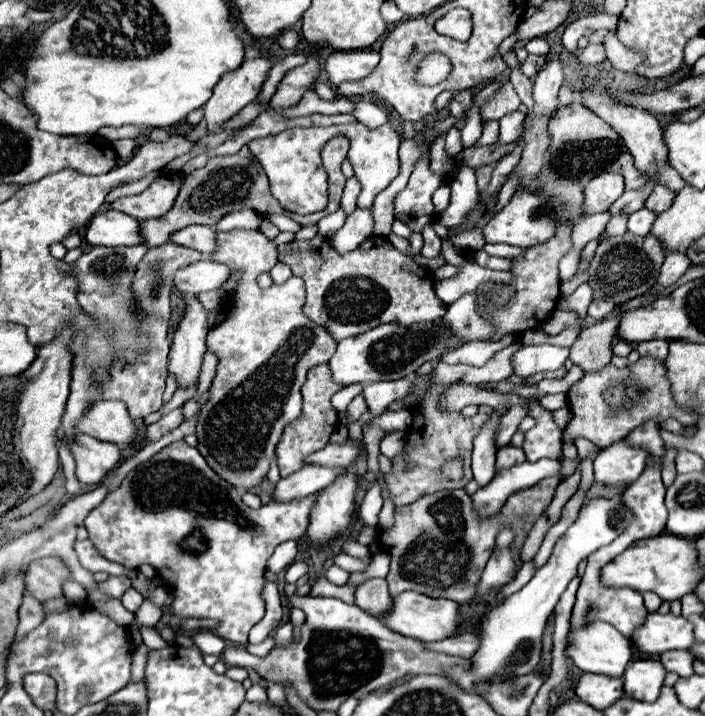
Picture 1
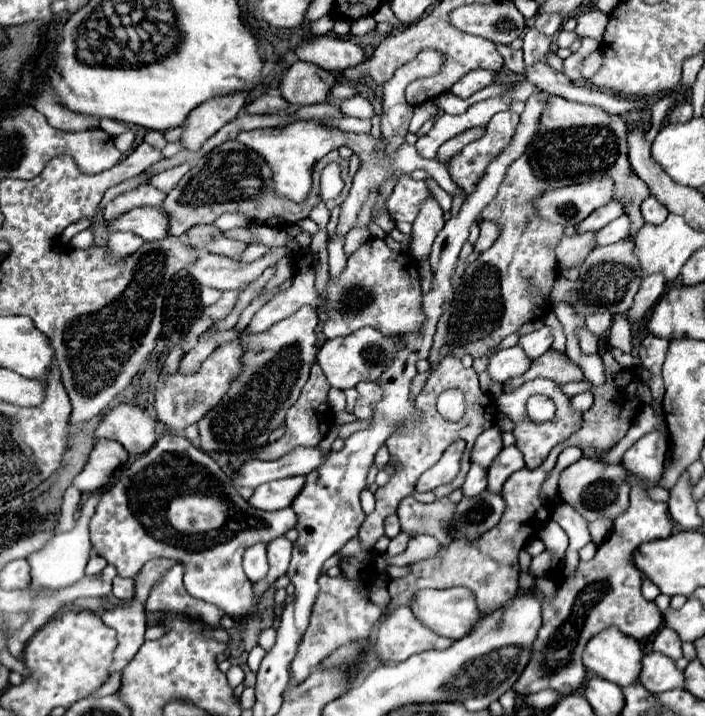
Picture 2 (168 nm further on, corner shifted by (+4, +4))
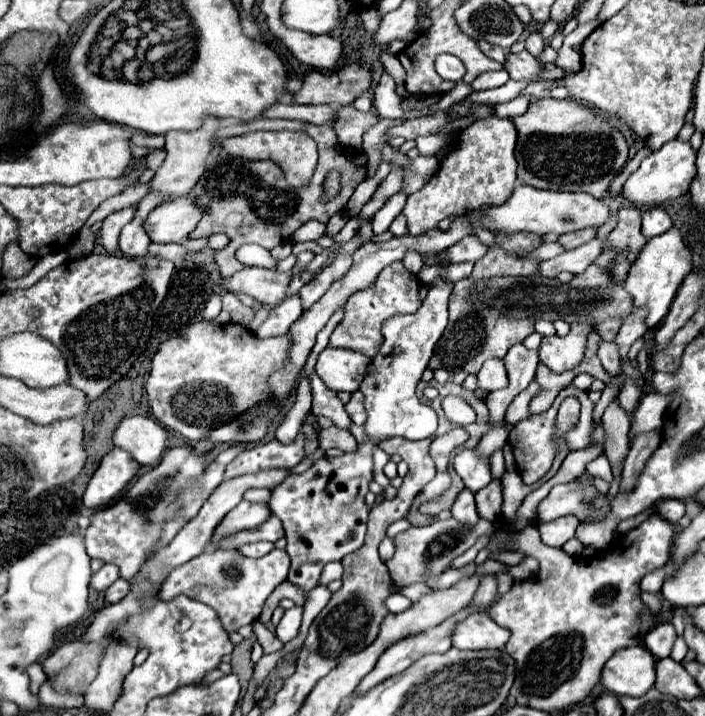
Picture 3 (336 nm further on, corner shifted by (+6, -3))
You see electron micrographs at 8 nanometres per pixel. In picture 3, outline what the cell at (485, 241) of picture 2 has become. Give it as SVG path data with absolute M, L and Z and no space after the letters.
M467 235L465 239L461 239L459 243L455 243L453 247L445 249L443 253L439 253L439 257L443 261L451 261L451 263L463 263L463 261L479 261L483 255L487 253L487 245L483 245L477 235Z

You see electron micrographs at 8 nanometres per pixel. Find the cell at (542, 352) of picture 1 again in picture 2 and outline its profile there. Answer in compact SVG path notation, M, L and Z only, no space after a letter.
M513 346L513 348L501 348L491 354L487 372L495 382L503 384L515 376L521 376L529 366L531 364L529 364L529 358L525 356L525 352L517 346Z

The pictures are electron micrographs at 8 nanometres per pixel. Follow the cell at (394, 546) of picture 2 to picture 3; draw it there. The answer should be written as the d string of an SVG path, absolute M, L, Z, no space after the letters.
M437 519L427 527L411 527L403 533L399 533L395 541L395 555L393 559L385 561L391 579L397 585L411 585L417 581L423 581L423 573L433 571L433 573L443 573L445 567L459 555L463 555L467 549L471 549L477 539L487 537L495 533L495 525L487 519L479 519L475 525L463 525L457 519Z

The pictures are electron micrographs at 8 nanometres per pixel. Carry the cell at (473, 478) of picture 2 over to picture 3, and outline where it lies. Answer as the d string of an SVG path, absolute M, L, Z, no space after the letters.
M465 487L465 489L457 495L455 505L451 507L451 513L453 513L453 517L459 519L461 523L467 523L467 525L475 523L475 521L479 519L477 507L475 507L475 493Z

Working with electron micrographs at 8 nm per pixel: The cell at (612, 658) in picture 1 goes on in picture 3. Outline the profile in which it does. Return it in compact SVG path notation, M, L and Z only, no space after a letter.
M641 645L615 651L601 671L601 685L615 695L645 695L655 681L655 657Z

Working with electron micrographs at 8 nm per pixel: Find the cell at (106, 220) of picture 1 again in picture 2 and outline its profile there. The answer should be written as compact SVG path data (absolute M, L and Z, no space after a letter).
M143 206L133 208L117 220L109 222L107 228L111 232L135 232L143 240L163 240L169 236L169 220L163 212L163 206Z

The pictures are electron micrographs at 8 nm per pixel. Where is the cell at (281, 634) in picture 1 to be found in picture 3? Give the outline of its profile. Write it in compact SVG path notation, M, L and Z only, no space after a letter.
M253 623L253 633L255 633L255 637L257 637L257 641L261 643L261 647L263 647L263 653L267 655L267 653L275 653L275 651L279 651L281 647L283 647L283 643L277 639L277 635L275 633L271 633L263 623Z

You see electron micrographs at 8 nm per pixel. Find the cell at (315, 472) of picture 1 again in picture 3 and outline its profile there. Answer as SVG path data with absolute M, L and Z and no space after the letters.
M241 501L235 509L231 509L223 523L219 523L217 527L217 533L213 535L211 539L211 545L219 543L225 535L231 535L231 533L237 533L241 529L251 529L251 527L257 527L259 523L267 521L271 517L271 509L269 509L269 503L249 503L249 501Z

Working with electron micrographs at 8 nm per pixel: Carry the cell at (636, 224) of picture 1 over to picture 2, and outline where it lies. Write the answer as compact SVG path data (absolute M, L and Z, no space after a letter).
M621 216L617 220L613 220L611 224L607 224L605 228L601 228L597 234L595 234L595 248L599 246L607 246L607 244L613 244L617 240L623 240L627 234L629 234L629 218L627 216Z

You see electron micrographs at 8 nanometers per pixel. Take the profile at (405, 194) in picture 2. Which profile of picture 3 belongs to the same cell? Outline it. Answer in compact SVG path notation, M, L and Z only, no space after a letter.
M399 213L395 217L395 221L391 223L389 231L395 235L395 237L401 237L401 235L407 235L407 217L403 217L403 213Z

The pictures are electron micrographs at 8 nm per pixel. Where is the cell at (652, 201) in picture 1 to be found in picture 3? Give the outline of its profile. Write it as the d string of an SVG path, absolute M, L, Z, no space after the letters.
M649 207L643 211L643 219L645 219L645 225L643 225L643 235L647 239L651 237L657 237L665 231L669 231L673 227L673 221L671 217L667 215L667 211L663 207Z

